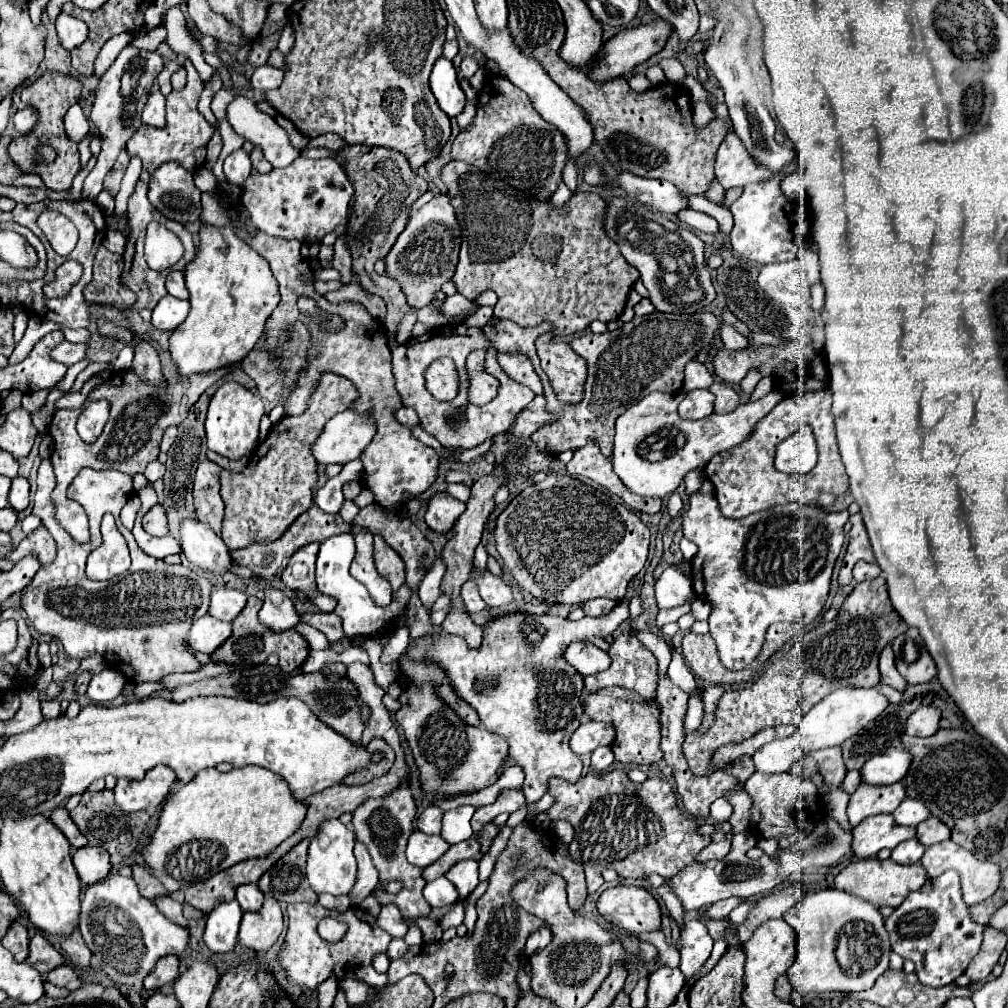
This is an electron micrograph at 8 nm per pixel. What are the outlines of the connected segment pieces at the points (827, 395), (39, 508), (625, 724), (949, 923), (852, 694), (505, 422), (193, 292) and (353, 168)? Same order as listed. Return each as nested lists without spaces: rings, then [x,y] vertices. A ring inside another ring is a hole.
[[[824,388],[824,392],[808,392],[796,398],[784,398],[754,426],[754,432],[748,436],[748,440],[726,452],[718,452],[710,458],[704,472],[714,486],[714,494],[720,504],[722,516],[738,520],[778,504],[790,504],[790,502],[816,504],[818,496],[824,492],[836,496],[842,496],[846,492],[848,476],[844,472],[844,464],[836,448],[834,416],[830,412],[830,406],[832,406],[832,392],[828,388]],[[800,424],[810,424],[814,430],[818,444],[818,464],[806,476],[778,472],[774,468],[776,446],[782,440],[786,440],[786,436],[792,436],[800,428]]]
[[[46,458],[38,468],[38,490],[34,496],[32,514],[42,520],[42,524],[56,540],[58,556],[52,564],[42,566],[32,584],[22,590],[22,608],[32,620],[34,630],[58,638],[64,646],[64,652],[72,658],[84,660],[92,654],[100,654],[110,668],[118,668],[118,672],[122,672],[128,680],[136,682],[156,682],[166,674],[198,670],[200,664],[194,660],[190,648],[186,646],[186,636],[192,622],[208,612],[214,584],[210,578],[200,576],[182,564],[170,566],[164,560],[152,558],[138,548],[132,532],[124,528],[118,518],[122,506],[134,492],[130,474],[118,470],[82,468],[82,472],[78,472],[78,476],[72,480],[68,486],[68,498],[82,504],[90,520],[92,542],[82,546],[72,542],[72,538],[54,521],[50,504],[53,488],[55,474],[52,462]],[[106,512],[116,518],[116,526],[128,540],[132,554],[132,566],[128,574],[148,572],[148,576],[116,576],[108,582],[96,582],[84,574],[88,554],[102,543],[100,523]]]
[[[604,688],[590,694],[584,700],[586,714],[592,720],[604,720],[614,724],[616,738],[612,742],[612,750],[618,762],[624,764],[656,764],[662,758],[660,752],[660,720],[658,706],[644,702],[634,690],[626,688]]]
[[[946,870],[942,876],[928,878],[922,888],[910,892],[886,920],[886,930],[890,934],[892,950],[916,964],[920,982],[938,988],[952,984],[964,974],[982,944],[984,926],[972,922],[960,894],[960,878],[954,870]]]
[[[840,688],[826,696],[822,702],[818,702],[800,722],[796,734],[790,738],[774,740],[754,752],[754,766],[762,774],[782,774],[792,768],[804,754],[810,754],[814,750],[840,746],[850,736],[858,734],[868,722],[872,722],[884,708],[888,706],[888,700],[876,690],[876,688]]]
[[[446,324],[442,328],[428,330],[424,336],[412,338],[406,344],[400,344],[396,350],[392,350],[392,372],[394,372],[396,388],[402,396],[404,406],[414,408],[420,416],[420,426],[428,434],[432,434],[442,446],[448,446],[448,448],[474,448],[482,444],[484,440],[490,440],[492,436],[506,432],[512,426],[516,414],[534,398],[534,392],[530,388],[518,384],[502,370],[502,366],[496,360],[496,350],[492,348],[492,342],[484,334],[484,330],[466,328],[462,324]],[[478,348],[486,350],[486,370],[500,380],[500,390],[498,390],[498,396],[490,404],[486,406],[466,404],[462,412],[462,356],[468,356],[472,350],[478,350]],[[438,358],[452,358],[458,368],[460,390],[454,400],[446,400],[446,402],[434,400],[434,396],[426,392],[424,372]]]
[[[202,226],[200,250],[184,270],[190,292],[190,314],[168,344],[172,362],[182,378],[238,364],[260,340],[264,322],[276,308],[280,294],[268,262],[230,228]]]
[[[344,146],[338,154],[344,158],[342,166],[346,170],[348,180],[354,186],[352,208],[348,214],[348,222],[344,226],[344,240],[352,254],[352,270],[358,274],[363,289],[384,300],[388,306],[388,314],[384,318],[386,330],[390,334],[396,334],[398,324],[410,312],[410,306],[406,304],[406,298],[398,282],[375,273],[374,264],[382,256],[380,248],[394,246],[398,234],[406,228],[410,206],[422,194],[426,194],[428,184],[424,178],[420,178],[416,172],[410,170],[406,156],[396,150],[378,148],[378,146]]]

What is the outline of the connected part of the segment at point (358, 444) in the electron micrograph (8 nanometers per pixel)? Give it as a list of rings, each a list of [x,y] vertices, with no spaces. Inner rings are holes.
[[[344,410],[336,414],[312,446],[312,454],[322,464],[346,464],[358,458],[374,438],[372,412]]]

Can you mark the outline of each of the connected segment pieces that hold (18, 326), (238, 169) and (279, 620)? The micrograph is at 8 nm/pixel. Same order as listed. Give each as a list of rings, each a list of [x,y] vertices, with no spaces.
[[[18,312],[18,314],[14,316],[14,344],[18,344],[20,338],[24,336],[26,322],[28,322],[28,314],[26,314],[26,312]]]
[[[236,150],[224,160],[226,180],[236,186],[242,186],[242,180],[246,180],[246,176],[250,176],[250,168],[252,168],[250,156],[244,150]]]
[[[268,588],[264,596],[266,596],[264,606],[258,612],[258,620],[264,626],[268,626],[274,632],[284,632],[300,622],[292,600],[284,592],[276,588]]]

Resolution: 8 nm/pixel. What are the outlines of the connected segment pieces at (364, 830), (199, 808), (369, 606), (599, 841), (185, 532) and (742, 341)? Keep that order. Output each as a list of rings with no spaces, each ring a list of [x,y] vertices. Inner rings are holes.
[[[402,786],[392,796],[384,796],[380,800],[366,800],[360,808],[356,808],[352,818],[352,828],[354,828],[356,840],[368,848],[368,854],[372,856],[372,862],[380,874],[378,886],[374,890],[374,896],[378,898],[378,902],[398,906],[404,918],[426,918],[432,910],[422,896],[422,888],[426,886],[426,880],[422,878],[422,870],[418,866],[412,866],[404,854],[406,842],[412,834],[414,816],[416,816],[414,798],[408,786]],[[390,882],[402,882],[402,890],[398,894],[388,894],[384,888]]]
[[[246,766],[246,768],[232,768],[230,772],[218,772],[216,768],[208,768],[198,772],[198,776],[186,786],[182,786],[178,792],[170,794],[160,814],[158,828],[152,834],[150,842],[144,846],[142,854],[150,872],[164,884],[164,888],[170,894],[182,892],[192,882],[206,880],[242,860],[268,856],[278,844],[282,844],[302,826],[306,812],[308,804],[304,804],[290,792],[282,776],[266,768]]]
[[[338,534],[338,536],[330,536],[330,538],[322,540],[320,550],[318,550],[318,558],[316,558],[316,586],[322,594],[332,596],[336,600],[334,614],[342,618],[342,630],[348,638],[370,636],[372,632],[382,628],[382,622],[394,622],[396,616],[400,614],[402,606],[410,598],[410,590],[406,586],[402,586],[398,590],[398,594],[394,596],[390,608],[374,606],[374,602],[368,596],[366,586],[356,582],[356,578],[352,578],[352,574],[348,572],[352,558],[354,558],[354,536],[352,534]]]
[[[612,770],[606,772],[604,776],[588,774],[574,784],[550,778],[548,794],[554,796],[554,804],[548,810],[550,820],[568,820],[574,826],[574,840],[568,844],[568,852],[574,862],[582,864],[590,894],[602,886],[602,872],[610,866],[618,872],[618,876],[634,878],[644,878],[648,874],[674,876],[684,866],[696,864],[698,852],[702,852],[702,848],[710,844],[710,836],[700,836],[696,832],[696,822],[680,814],[676,806],[676,796],[664,778],[648,778],[644,784],[636,784],[628,778],[624,770]]]
[[[188,518],[182,522],[182,550],[184,556],[200,570],[208,574],[224,574],[232,566],[232,556],[220,536],[216,536],[210,526]]]
[[[722,326],[722,330],[720,330],[720,334],[722,334],[722,340],[724,340],[724,346],[728,348],[728,350],[744,350],[746,346],[748,346],[748,340],[742,336],[742,334],[738,334],[732,326]]]

